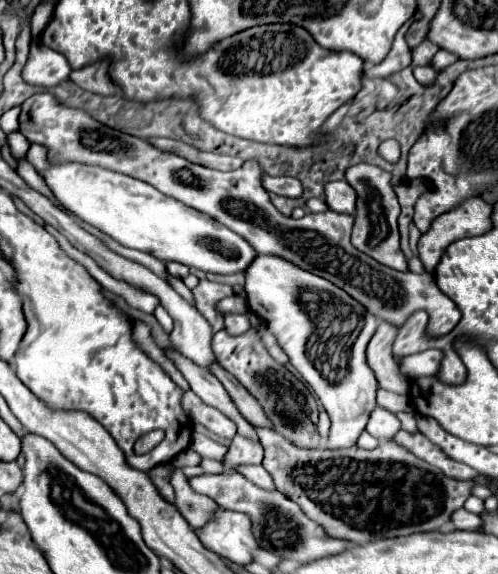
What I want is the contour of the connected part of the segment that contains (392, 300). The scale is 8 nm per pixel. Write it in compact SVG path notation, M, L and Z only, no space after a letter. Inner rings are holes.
M55 98L53 112L21 112L19 132L29 142L43 144L49 150L51 162L73 160L83 164L97 164L101 168L129 174L137 180L145 180L159 192L213 216L223 226L243 236L259 254L281 256L297 264L299 268L305 268L333 282L349 296L353 296L359 304L363 304L367 312L397 328L401 328L413 312L427 310L430 324L435 324L435 336L428 334L428 337L439 337L453 330L461 318L453 300L449 300L437 288L433 274L397 272L353 248L353 216L339 214L333 210L305 214L301 220L281 216L281 212L277 212L277 208L271 204L269 194L261 188L261 168L257 160L247 160L241 168L233 172L203 168L181 156L163 152L151 146L147 140L113 130L91 118L85 110L63 106Z

